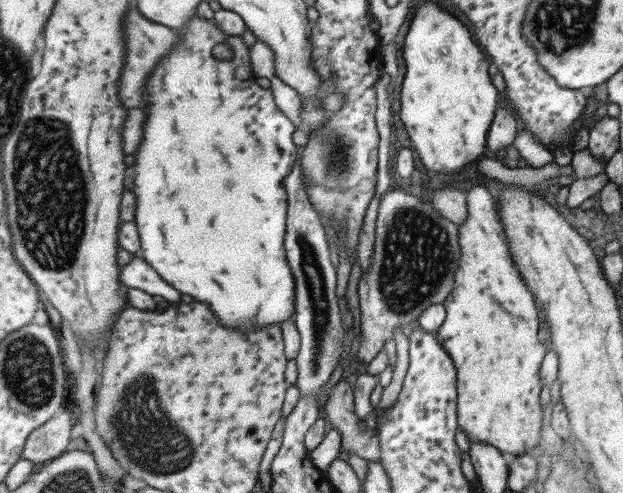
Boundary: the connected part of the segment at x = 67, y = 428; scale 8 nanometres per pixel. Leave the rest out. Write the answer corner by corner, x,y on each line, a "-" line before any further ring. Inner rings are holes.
74,412
60,413
52,422
42,425
31,434
25,447
23,458
33,464
41,464
66,454
72,440

